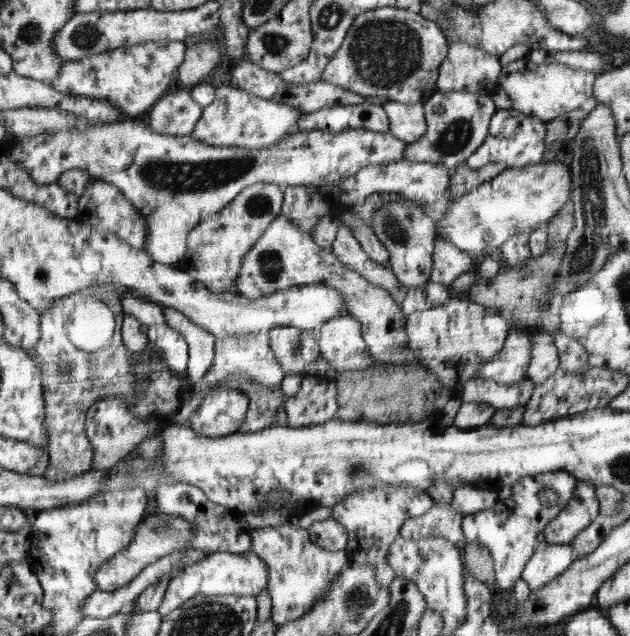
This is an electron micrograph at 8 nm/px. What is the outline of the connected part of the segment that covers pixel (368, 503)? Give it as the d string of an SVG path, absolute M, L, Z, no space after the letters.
M377 483L377 487L371 487L367 492L353 492L352 496L345 496L344 500L332 507L331 517L348 528L349 544L345 552L351 562L357 565L369 563L376 572L377 583L389 587L395 579L395 572L387 560L389 545L395 541L395 537L400 536L399 529L405 520L421 516L434 506L434 501L415 485L405 487Z

